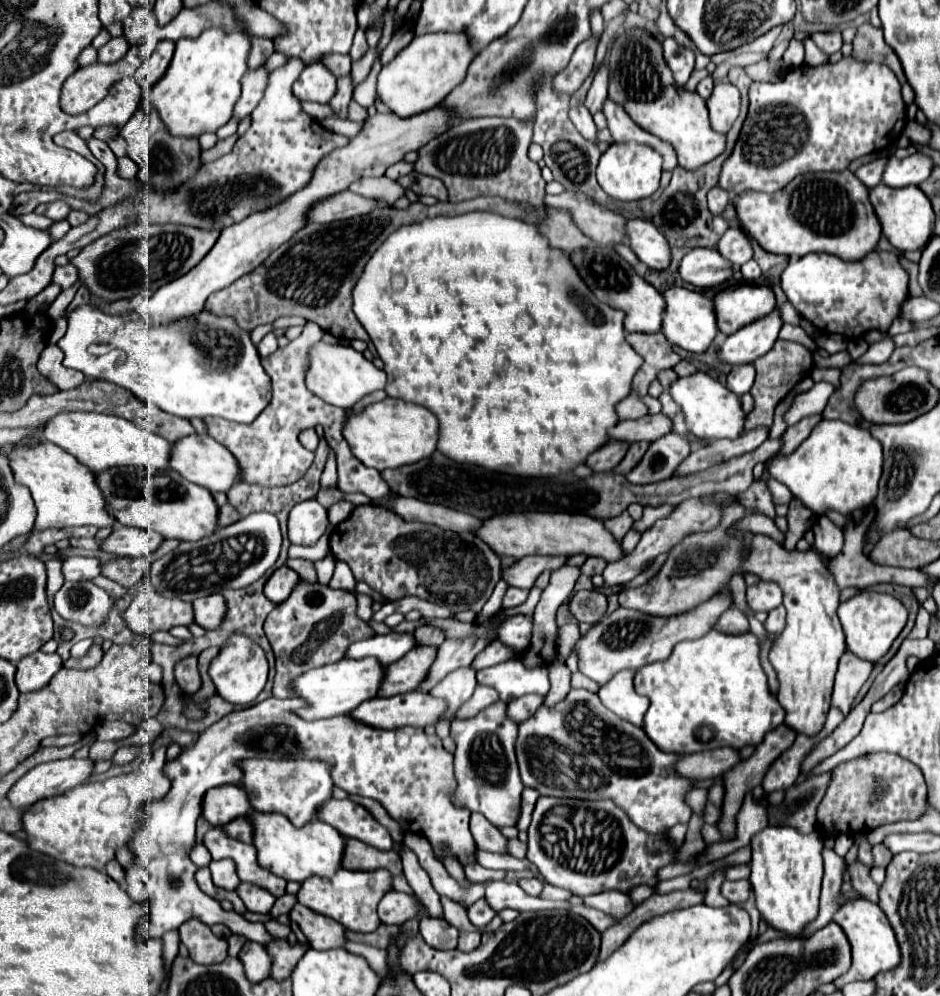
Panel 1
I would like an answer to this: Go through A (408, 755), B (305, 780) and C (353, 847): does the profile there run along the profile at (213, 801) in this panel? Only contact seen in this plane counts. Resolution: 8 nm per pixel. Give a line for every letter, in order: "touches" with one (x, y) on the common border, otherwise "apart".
A: touches (212, 788)
B: touches (248, 795)
C: apart

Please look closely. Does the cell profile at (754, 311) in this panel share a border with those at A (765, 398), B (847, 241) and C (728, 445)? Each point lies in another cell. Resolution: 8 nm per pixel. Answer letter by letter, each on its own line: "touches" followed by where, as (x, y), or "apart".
A: apart
B: apart
C: apart

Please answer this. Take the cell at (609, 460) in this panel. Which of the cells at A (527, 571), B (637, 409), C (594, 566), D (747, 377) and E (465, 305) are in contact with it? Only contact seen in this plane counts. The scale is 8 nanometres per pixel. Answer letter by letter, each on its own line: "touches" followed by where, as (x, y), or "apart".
A: apart
B: apart
C: apart
D: apart
E: touches (594, 451)

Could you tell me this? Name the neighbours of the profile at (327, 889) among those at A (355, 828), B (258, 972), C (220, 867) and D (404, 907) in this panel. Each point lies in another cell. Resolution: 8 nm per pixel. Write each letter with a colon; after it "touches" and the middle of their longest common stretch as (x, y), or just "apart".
A: apart
B: apart
C: apart
D: touches (377, 906)

